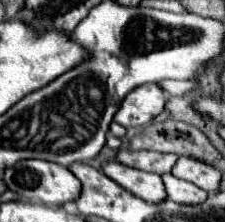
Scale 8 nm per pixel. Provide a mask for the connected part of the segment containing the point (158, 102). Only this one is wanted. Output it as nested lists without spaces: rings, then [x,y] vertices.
[[[145,83],[133,89],[121,103],[115,121],[123,127],[141,127],[151,123],[157,115],[165,111],[169,95],[157,83]]]

